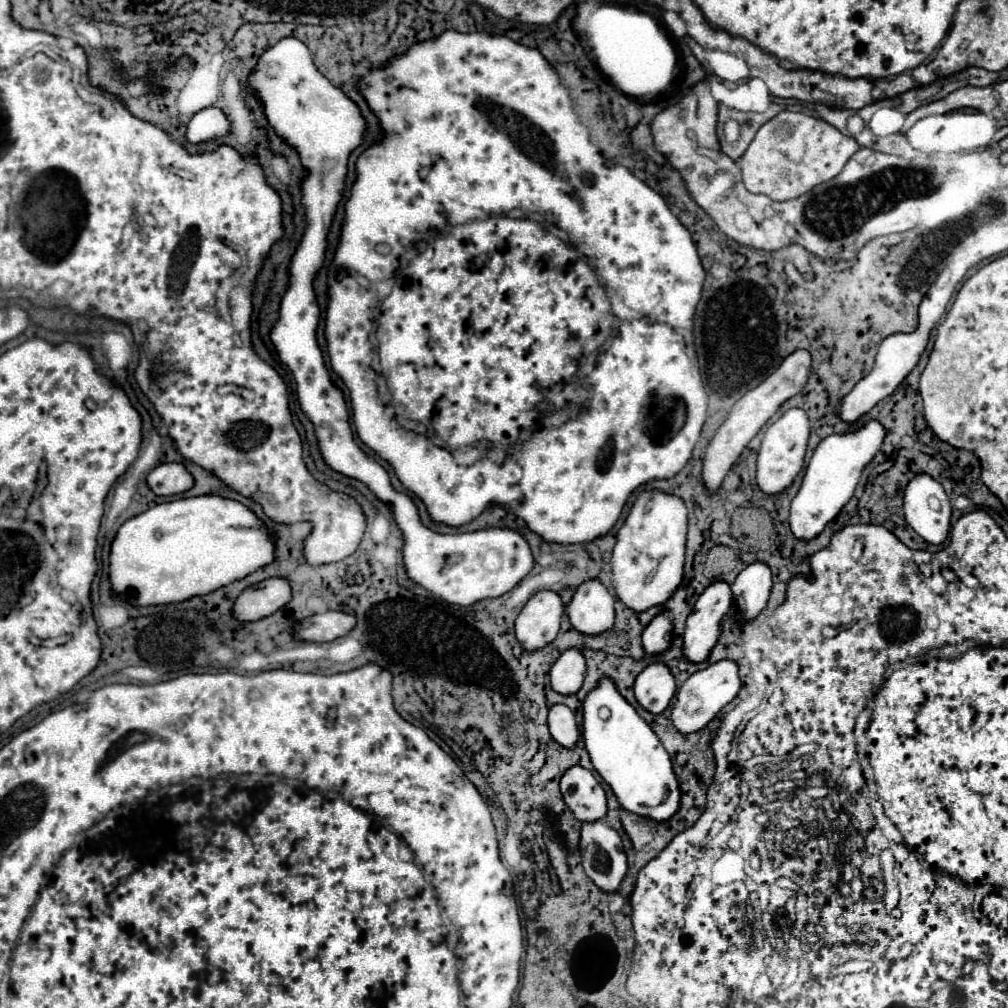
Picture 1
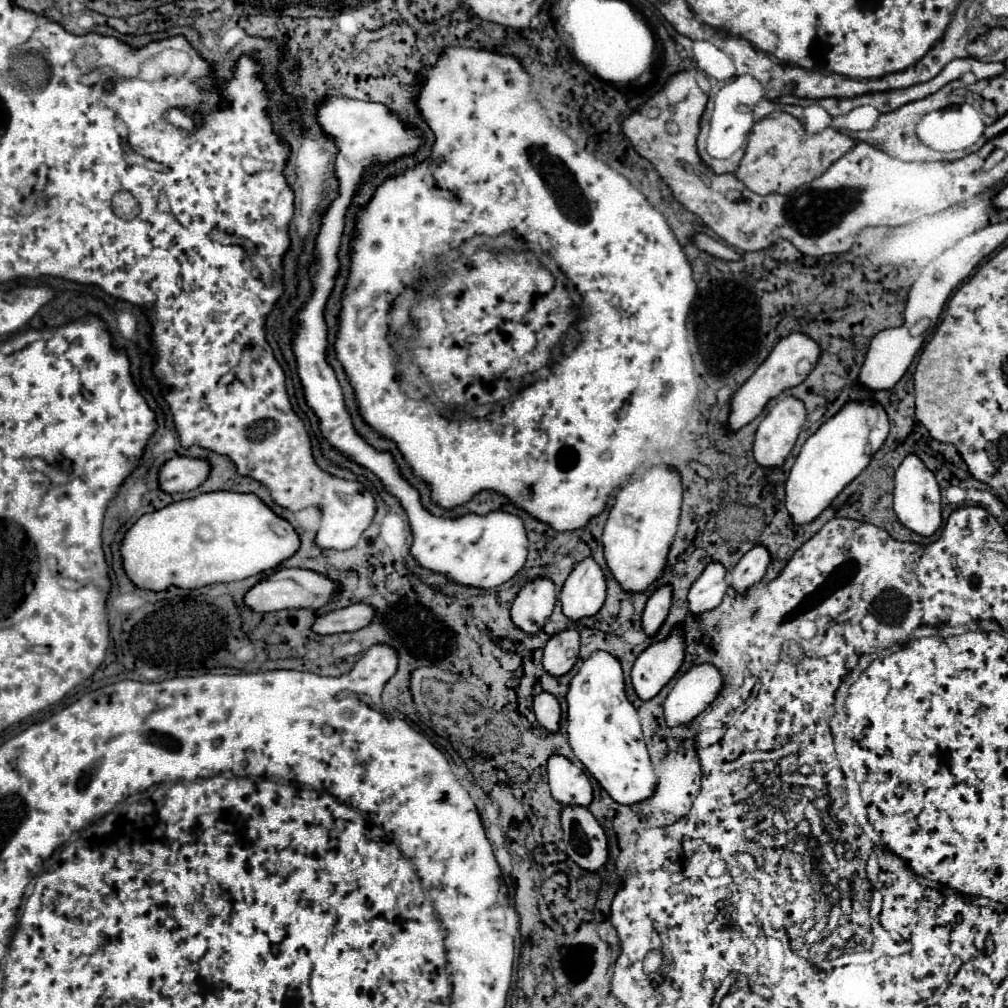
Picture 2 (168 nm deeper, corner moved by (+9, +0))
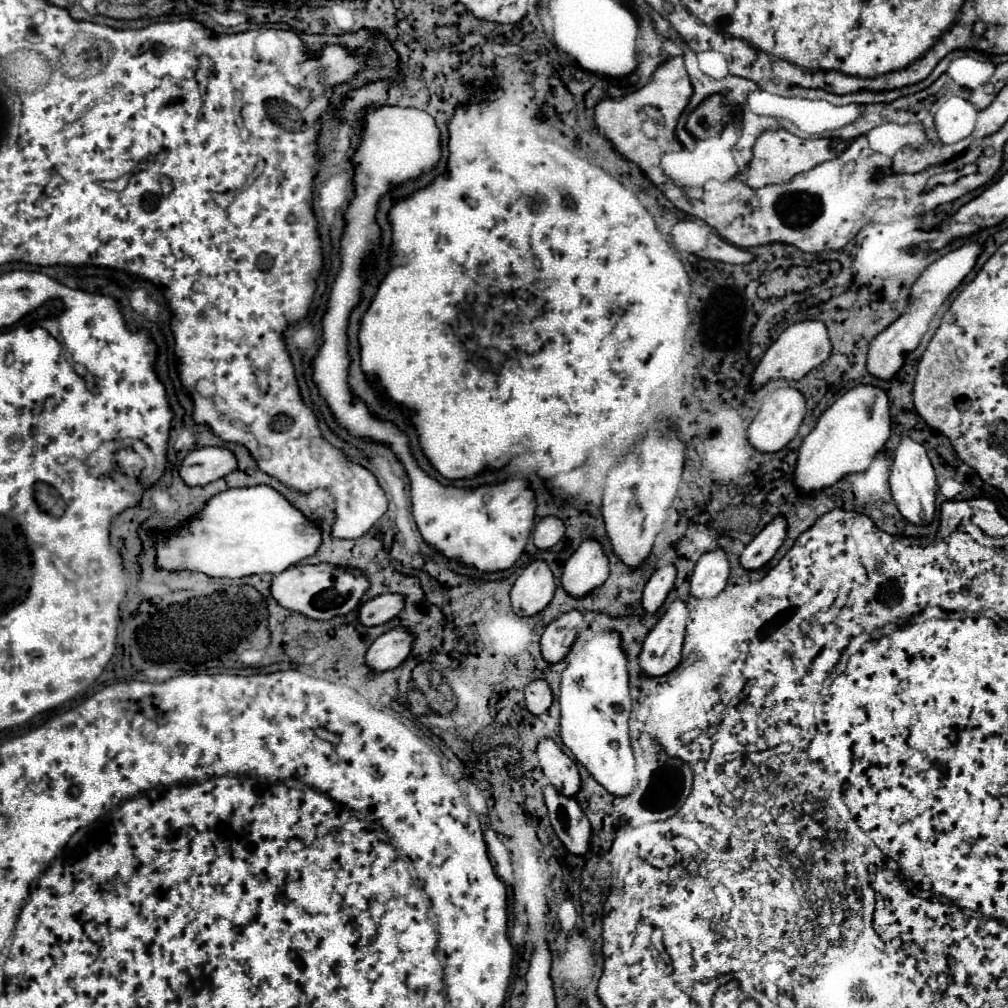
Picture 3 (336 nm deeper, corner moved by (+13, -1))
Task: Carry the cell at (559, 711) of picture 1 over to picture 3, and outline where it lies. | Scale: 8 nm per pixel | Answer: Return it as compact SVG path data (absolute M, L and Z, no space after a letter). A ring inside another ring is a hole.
M534 680L526 686L526 706L534 716L540 716L552 706L552 690L544 680Z

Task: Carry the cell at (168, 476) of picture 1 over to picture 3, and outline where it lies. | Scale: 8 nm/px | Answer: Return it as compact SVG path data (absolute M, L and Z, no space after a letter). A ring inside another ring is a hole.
M196 448L182 460L178 472L186 486L204 486L236 470L236 458L226 448Z

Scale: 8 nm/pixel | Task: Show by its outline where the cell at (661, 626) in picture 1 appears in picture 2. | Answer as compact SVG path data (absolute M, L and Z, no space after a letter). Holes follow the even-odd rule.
M662 585L650 595L650 599L644 607L644 617L642 617L642 627L648 637L652 637L660 629L662 621L666 619L668 609L670 609L670 599L672 599L670 585Z

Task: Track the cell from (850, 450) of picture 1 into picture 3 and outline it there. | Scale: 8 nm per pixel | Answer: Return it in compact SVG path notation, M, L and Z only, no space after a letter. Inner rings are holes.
M856 386L840 396L816 422L816 428L802 440L794 468L794 482L800 492L818 492L834 486L850 472L864 472L876 452L890 436L890 410L884 390Z

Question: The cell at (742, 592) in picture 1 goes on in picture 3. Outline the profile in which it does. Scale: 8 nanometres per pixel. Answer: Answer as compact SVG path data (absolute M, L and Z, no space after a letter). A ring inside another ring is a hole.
M778 516L744 548L744 552L740 556L742 568L746 568L746 570L762 568L782 546L784 536L786 536L786 520L782 516Z

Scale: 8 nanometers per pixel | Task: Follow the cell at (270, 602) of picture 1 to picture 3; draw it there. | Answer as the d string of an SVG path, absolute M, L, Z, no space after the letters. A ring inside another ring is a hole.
M332 564L290 566L284 572L276 574L274 580L270 582L270 594L282 608L300 612L314 620L330 620L334 616L352 612L360 604L362 594L366 590L368 590L368 580L362 576L360 570L348 570Z

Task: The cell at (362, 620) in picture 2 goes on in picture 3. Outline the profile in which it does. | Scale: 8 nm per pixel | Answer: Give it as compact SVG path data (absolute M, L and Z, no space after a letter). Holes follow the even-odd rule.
M382 594L364 602L358 610L358 622L362 626L378 626L392 620L404 606L400 594Z

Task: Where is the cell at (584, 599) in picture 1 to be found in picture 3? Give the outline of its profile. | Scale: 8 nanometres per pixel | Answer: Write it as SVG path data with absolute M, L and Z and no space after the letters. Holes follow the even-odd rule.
M584 540L570 556L562 574L562 588L572 598L588 596L608 578L608 558L596 540Z

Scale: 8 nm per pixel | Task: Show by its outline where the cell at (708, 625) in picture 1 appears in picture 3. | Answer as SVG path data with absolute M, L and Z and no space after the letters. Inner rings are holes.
M724 550L702 554L690 580L690 594L694 598L718 596L726 586L728 574L730 574L730 566Z

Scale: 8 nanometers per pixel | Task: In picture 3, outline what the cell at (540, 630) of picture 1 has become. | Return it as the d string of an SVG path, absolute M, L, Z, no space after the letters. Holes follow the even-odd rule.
M536 560L524 568L510 590L512 608L518 616L536 616L554 596L554 576L546 562Z

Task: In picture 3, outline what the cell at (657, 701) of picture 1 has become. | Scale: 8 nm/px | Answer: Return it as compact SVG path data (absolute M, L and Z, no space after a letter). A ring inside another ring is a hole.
M674 600L666 614L660 618L660 622L650 630L650 634L644 640L638 658L642 676L646 678L664 676L680 664L686 620L688 620L686 604Z

